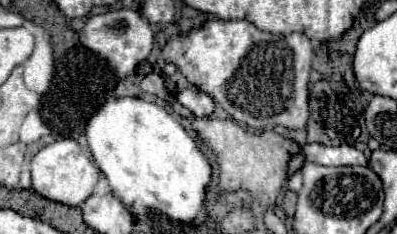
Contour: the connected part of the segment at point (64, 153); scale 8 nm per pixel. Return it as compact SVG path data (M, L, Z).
M62 138L62 140L56 140L56 142L44 146L32 158L30 170L32 170L32 188L38 194L42 194L44 198L62 202L66 206L78 206L86 198L90 198L90 194L94 192L94 186L98 184L98 178L100 178L100 170L94 164L90 150L86 146L80 146L72 138Z

